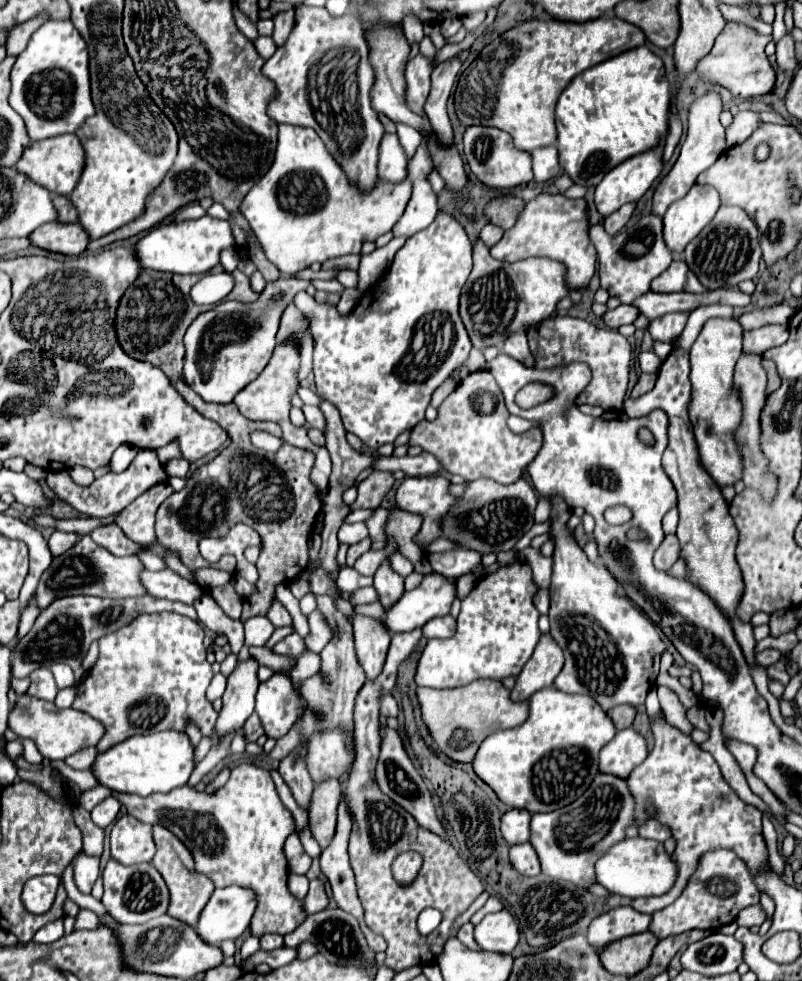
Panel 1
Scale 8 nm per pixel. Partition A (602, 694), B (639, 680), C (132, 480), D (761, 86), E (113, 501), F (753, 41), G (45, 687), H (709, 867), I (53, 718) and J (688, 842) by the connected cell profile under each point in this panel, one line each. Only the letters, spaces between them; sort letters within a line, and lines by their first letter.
A B
C E
D F
G
H
I
J

